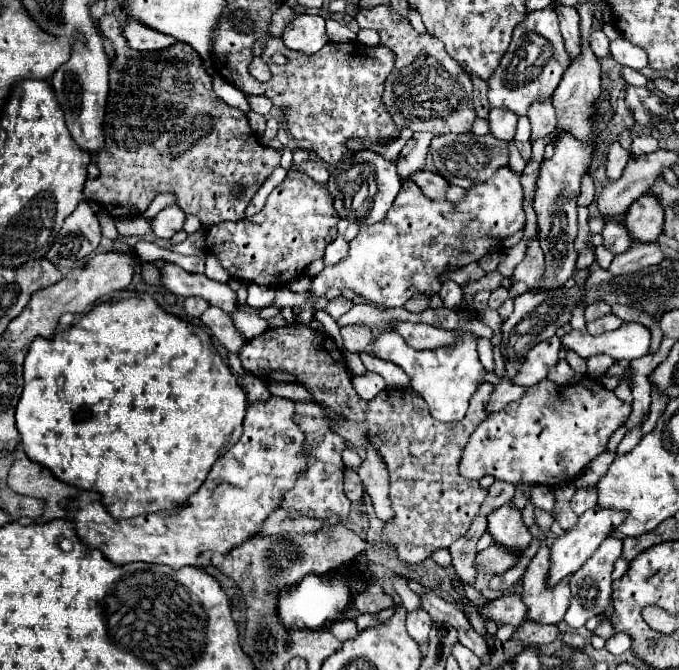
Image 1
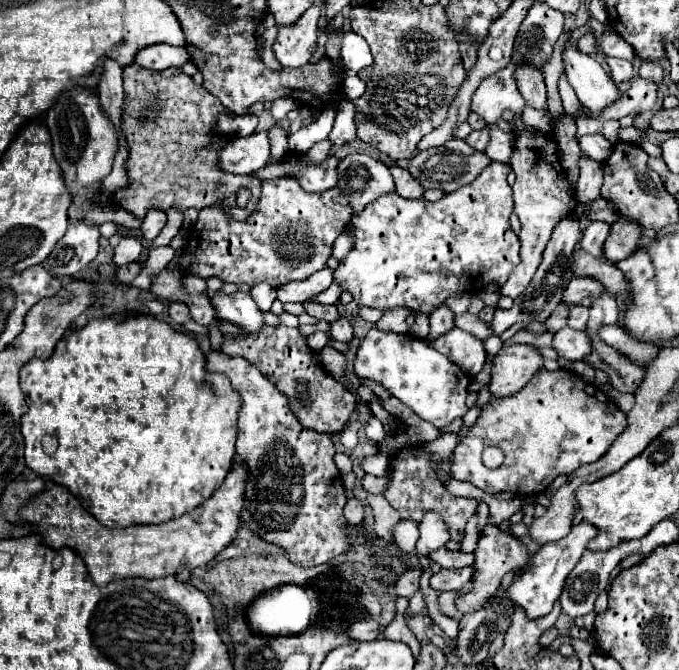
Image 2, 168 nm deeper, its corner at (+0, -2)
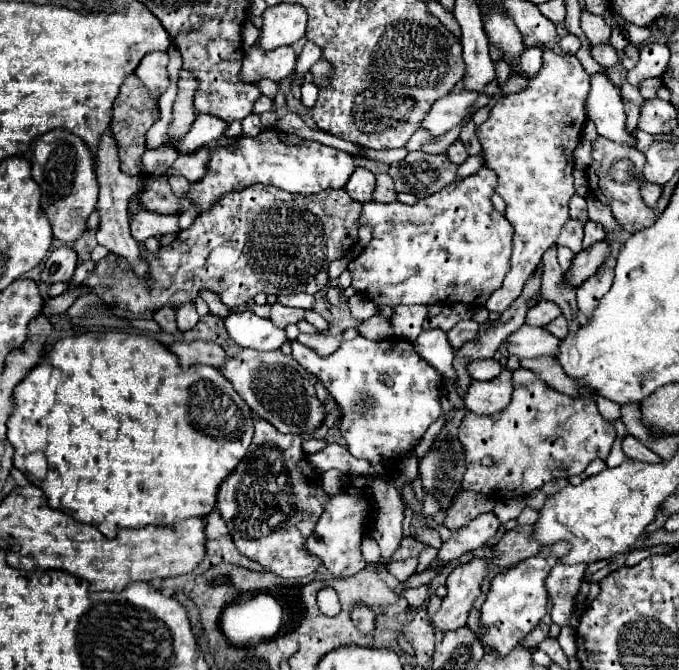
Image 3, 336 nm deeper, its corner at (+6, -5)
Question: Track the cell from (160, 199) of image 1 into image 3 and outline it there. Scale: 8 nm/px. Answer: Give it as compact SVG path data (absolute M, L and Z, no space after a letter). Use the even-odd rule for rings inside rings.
M55 128L41 134L35 140L35 148L31 154L33 178L43 190L43 212L53 224L53 236L63 244L77 242L87 232L87 218L93 212L99 198L99 184L95 178L95 162L93 152L65 128Z

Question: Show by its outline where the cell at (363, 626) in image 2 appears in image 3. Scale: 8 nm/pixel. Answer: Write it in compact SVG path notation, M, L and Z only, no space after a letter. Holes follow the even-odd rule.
M365 606L355 608L351 612L351 620L363 634L371 634L375 630L375 612L371 608L365 608Z

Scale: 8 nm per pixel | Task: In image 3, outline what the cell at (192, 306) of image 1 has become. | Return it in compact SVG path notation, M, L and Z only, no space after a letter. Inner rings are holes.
M163 306L159 308L153 318L159 322L159 326L165 330L165 332L171 332L175 334L177 332L177 322L175 322L175 310L171 306Z

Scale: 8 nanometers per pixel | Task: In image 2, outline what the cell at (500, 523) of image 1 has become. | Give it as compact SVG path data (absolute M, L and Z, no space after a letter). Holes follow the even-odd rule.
M487 525L485 527L485 533L483 537L479 539L477 543L477 549L475 549L475 563L473 563L473 579L471 579L471 585L469 585L469 591L465 591L457 601L457 609L461 613L471 613L471 611L479 611L487 605L489 597L495 595L495 591L501 587L501 579L505 577L505 573L513 571L513 569L521 569L523 565L527 565L529 557L527 557L527 549L523 543L519 543L515 537L511 537L509 533L503 533L499 531L497 527L493 525Z

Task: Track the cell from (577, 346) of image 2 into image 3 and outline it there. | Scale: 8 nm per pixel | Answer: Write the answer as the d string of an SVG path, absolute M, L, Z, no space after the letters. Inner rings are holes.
M525 324L507 338L507 344L509 344L507 352L519 358L541 358L541 356L555 358L559 354L561 340L557 336L551 336L551 332L547 332L545 328Z

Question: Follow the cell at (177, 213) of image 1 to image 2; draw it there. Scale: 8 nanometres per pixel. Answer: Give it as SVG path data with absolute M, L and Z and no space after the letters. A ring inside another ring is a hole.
M157 209L149 211L147 217L143 219L143 225L141 225L143 237L145 239L155 239L159 235L159 231L165 227L165 221L167 221L167 217L165 217L163 211L157 211Z

